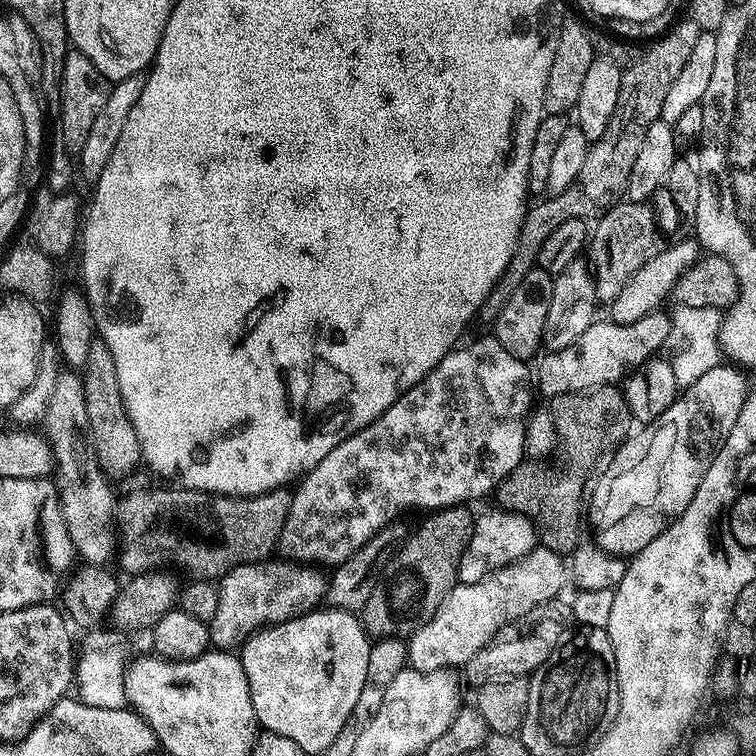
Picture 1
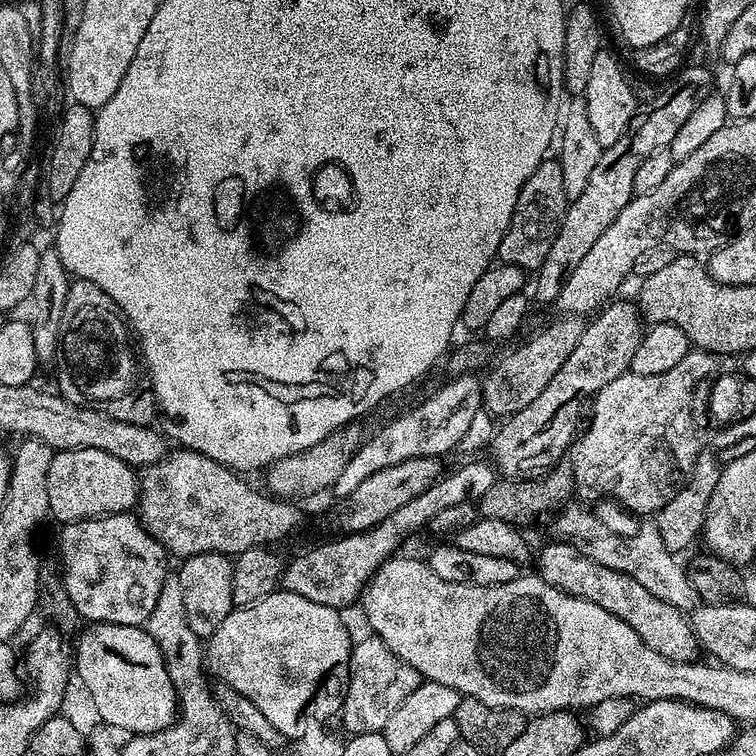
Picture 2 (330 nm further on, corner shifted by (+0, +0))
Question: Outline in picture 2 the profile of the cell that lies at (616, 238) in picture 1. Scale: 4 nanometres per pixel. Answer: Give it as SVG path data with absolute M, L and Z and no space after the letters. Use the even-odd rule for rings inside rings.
M574 314L559 318L558 322L548 325L542 332L534 335L525 347L518 347L509 356L502 357L496 365L493 363L487 369L488 377L483 377L482 380L482 404L493 417L507 418L530 406L530 403L546 390L547 383L558 374L566 359L570 358L571 351L584 332L585 321Z

